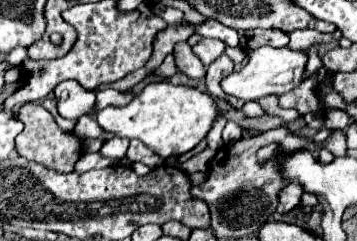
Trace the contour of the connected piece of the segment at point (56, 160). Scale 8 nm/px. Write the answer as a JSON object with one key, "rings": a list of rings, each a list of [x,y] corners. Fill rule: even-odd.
{"rings":[[[29,103],[29,105],[25,105],[23,137],[17,137],[17,153],[21,157],[25,157],[27,161],[43,163],[47,169],[53,169],[59,173],[71,173],[75,161],[81,155],[81,141],[71,133],[63,133],[47,109],[43,109],[37,103]]]}

